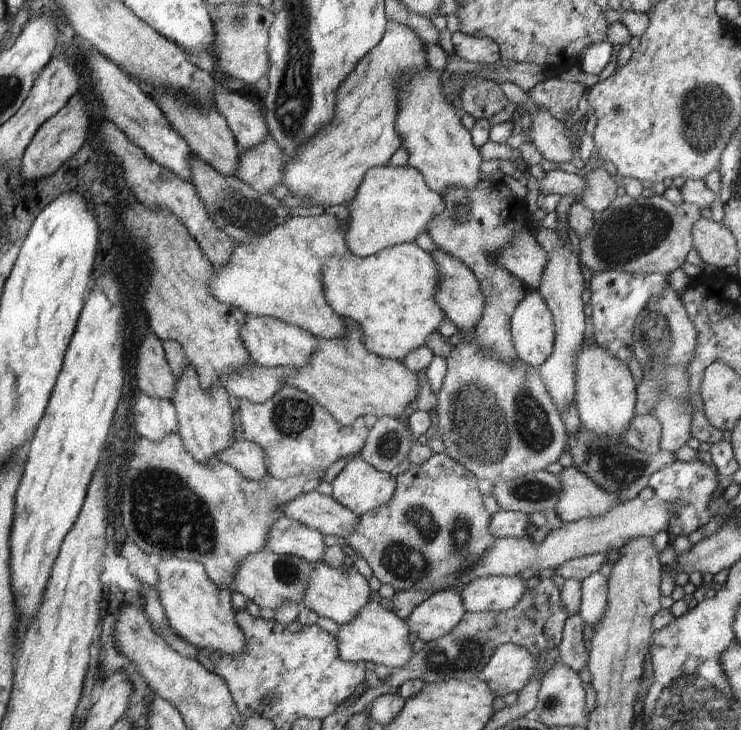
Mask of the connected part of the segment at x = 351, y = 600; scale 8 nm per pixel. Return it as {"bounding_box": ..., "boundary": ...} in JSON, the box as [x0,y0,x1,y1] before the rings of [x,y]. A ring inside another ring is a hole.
{"bounding_box":[300,562,371,626],"boundary":[[[322,562],[312,563],[312,578],[310,584],[306,584],[306,596],[300,600],[300,608],[310,608],[320,617],[333,620],[339,626],[350,624],[356,616],[360,616],[362,608],[371,601],[371,588],[369,582],[358,572],[355,566],[340,566],[330,568]]]}

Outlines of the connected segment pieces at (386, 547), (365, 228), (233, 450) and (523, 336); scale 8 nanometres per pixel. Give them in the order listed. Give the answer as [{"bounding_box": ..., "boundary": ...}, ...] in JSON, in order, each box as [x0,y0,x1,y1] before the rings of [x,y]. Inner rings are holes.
[{"bounding_box":[345,454,494,592],"boundary":[[[434,454],[420,466],[410,465],[406,472],[395,477],[396,490],[388,504],[360,516],[354,534],[345,538],[360,557],[367,560],[368,566],[382,585],[390,585],[396,592],[406,590],[434,590],[440,592],[442,584],[446,591],[462,589],[460,576],[465,570],[474,568],[494,544],[494,534],[490,532],[492,515],[486,510],[483,495],[477,486],[477,479],[462,464],[446,454]]]},{"bounding_box":[346,166,446,258],"boundary":[[[380,166],[370,168],[358,188],[355,198],[349,204],[349,219],[346,225],[346,245],[352,255],[368,258],[385,250],[404,243],[414,243],[416,237],[426,231],[426,224],[434,220],[438,214],[442,214],[446,208],[444,200],[437,192],[433,192],[426,185],[424,176],[413,167]]]},{"bounding_box":[217,439,269,482],"boundary":[[[244,439],[234,441],[228,450],[218,452],[217,458],[238,470],[246,479],[258,482],[269,475],[264,456],[266,454],[258,444]]]},{"bounding_box":[510,291,554,368],"boundary":[[[530,291],[510,316],[510,336],[516,355],[532,368],[540,367],[552,354],[554,322],[544,298]]]}]

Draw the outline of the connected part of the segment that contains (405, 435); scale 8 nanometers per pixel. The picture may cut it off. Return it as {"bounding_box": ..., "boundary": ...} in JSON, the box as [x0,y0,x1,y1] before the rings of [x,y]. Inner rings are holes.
{"bounding_box":[360,416,412,474],"boundary":[[[384,416],[376,420],[360,458],[378,471],[390,474],[410,454],[412,432],[407,422]]]}

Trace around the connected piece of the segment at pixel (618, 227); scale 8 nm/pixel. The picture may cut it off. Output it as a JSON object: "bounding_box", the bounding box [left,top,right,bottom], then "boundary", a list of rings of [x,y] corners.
{"bounding_box":[579,195,701,274],"boundary":[[[627,195],[617,196],[602,214],[593,214],[593,228],[580,242],[579,260],[584,263],[590,274],[614,270],[638,274],[671,274],[683,265],[694,247],[693,228],[700,218],[701,208],[685,201],[683,204],[673,204],[663,196],[657,195],[650,198],[640,196],[637,200]]]}

